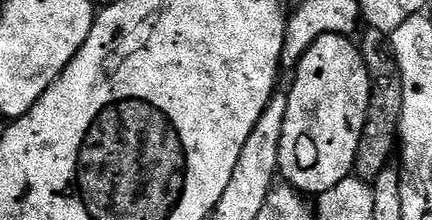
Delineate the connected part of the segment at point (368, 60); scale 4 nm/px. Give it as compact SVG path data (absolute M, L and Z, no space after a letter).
M365 30L364 40L359 40L360 55L368 67L368 76L372 79L372 92L368 106L368 120L358 145L354 175L357 179L375 179L393 162L400 134L400 114L402 113L402 73L392 54L390 39L383 31Z

